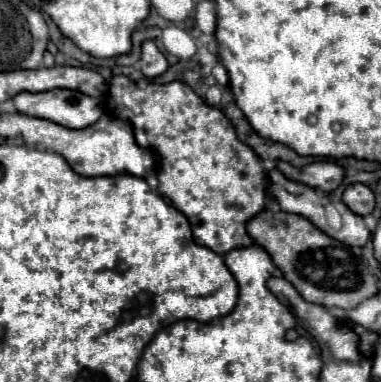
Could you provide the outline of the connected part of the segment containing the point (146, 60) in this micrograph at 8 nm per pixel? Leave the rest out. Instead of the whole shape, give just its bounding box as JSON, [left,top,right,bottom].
[141,41,169,79]

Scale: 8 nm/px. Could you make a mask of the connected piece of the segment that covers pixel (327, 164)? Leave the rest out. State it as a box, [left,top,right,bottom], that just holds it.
[277,161,343,193]

